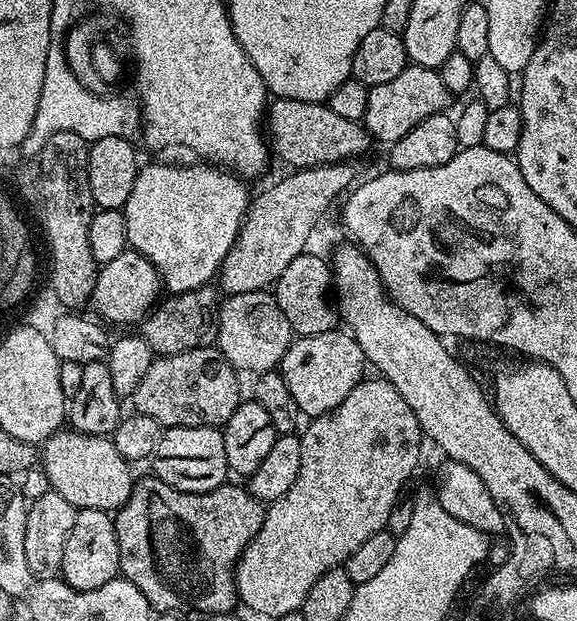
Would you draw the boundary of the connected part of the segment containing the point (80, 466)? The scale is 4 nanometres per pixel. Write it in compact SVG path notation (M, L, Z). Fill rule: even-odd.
M60 429L55 434L47 438L46 443L41 447L41 467L47 474L50 490L61 493L65 501L72 503L76 509L88 507L89 509L101 509L108 513L114 513L119 510L129 497L133 486L132 468L117 453L117 449L111 444L110 438L101 435L86 435L74 429Z

